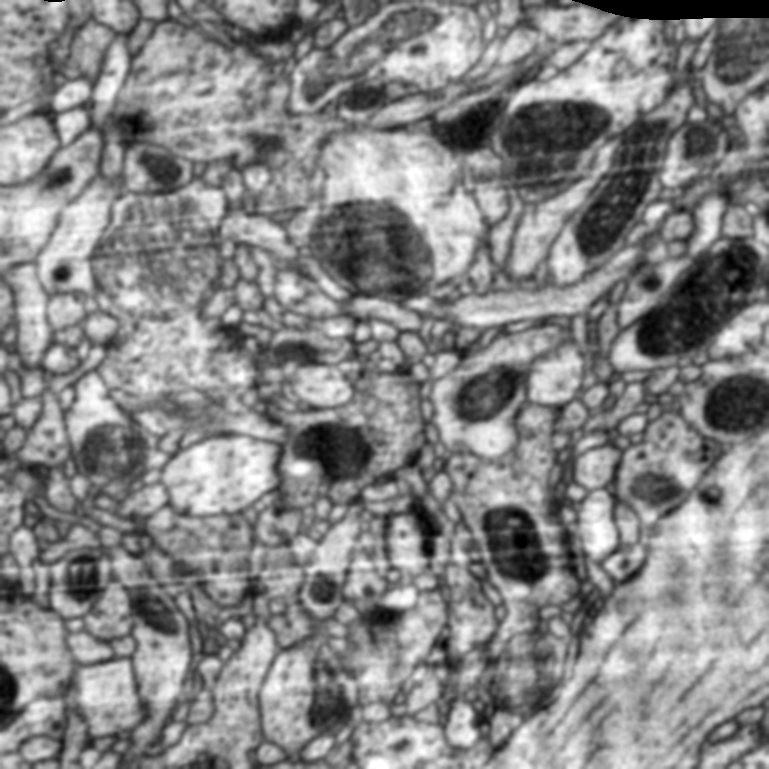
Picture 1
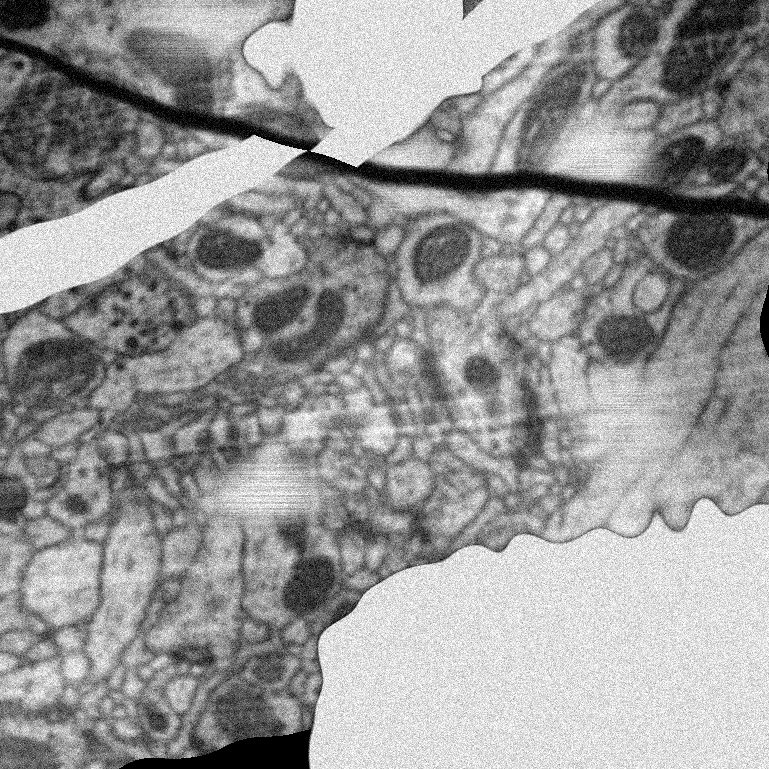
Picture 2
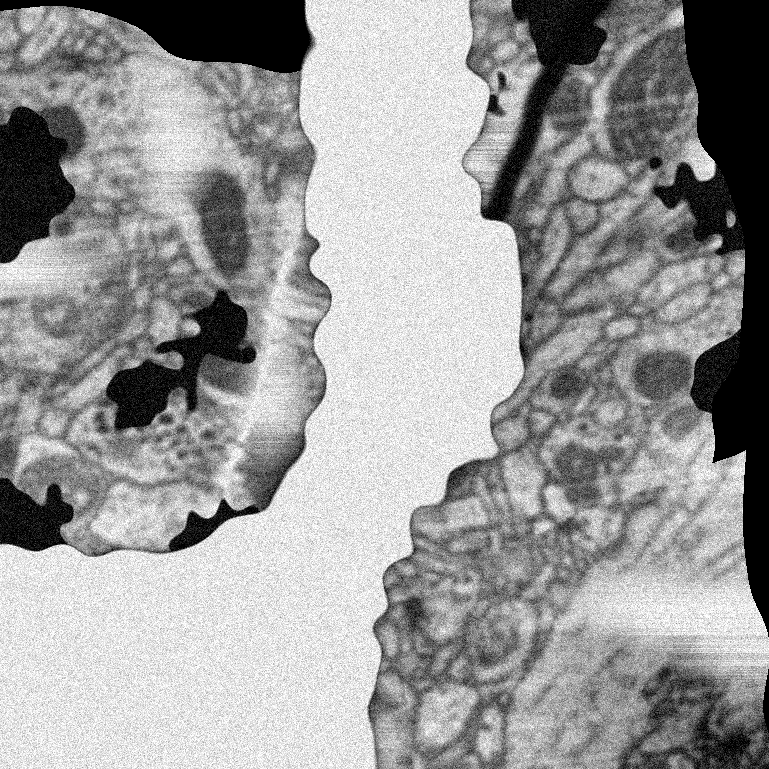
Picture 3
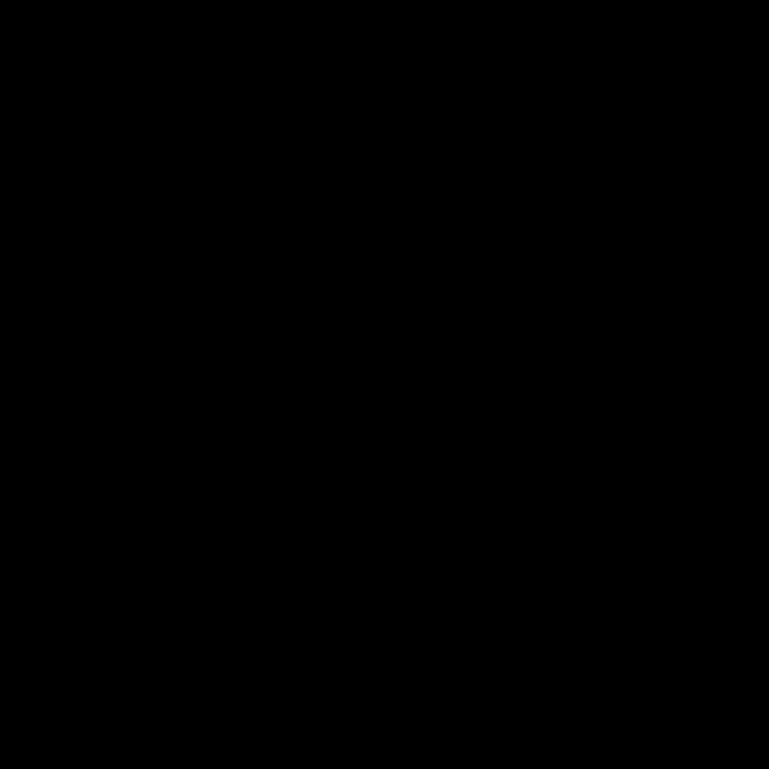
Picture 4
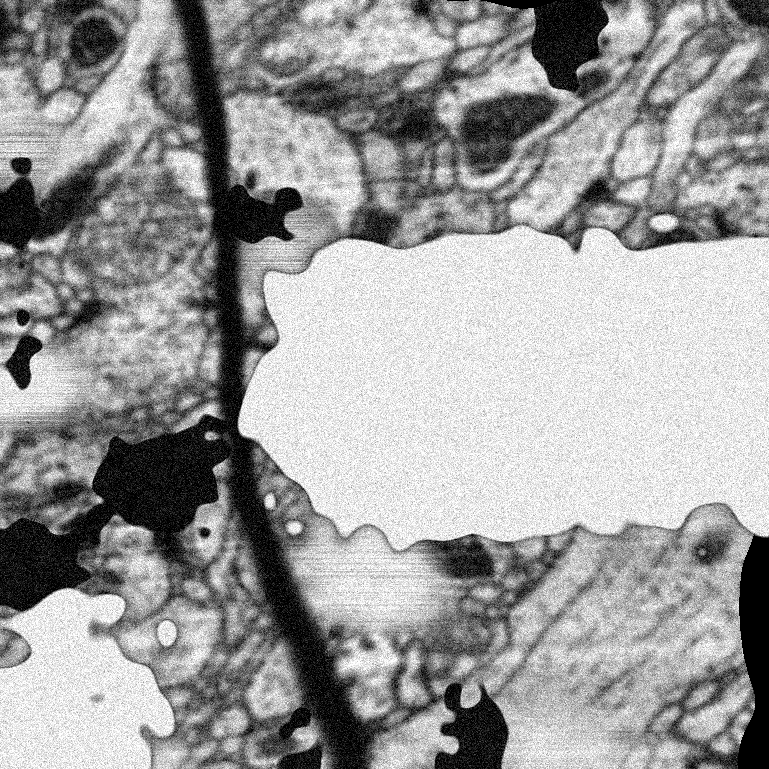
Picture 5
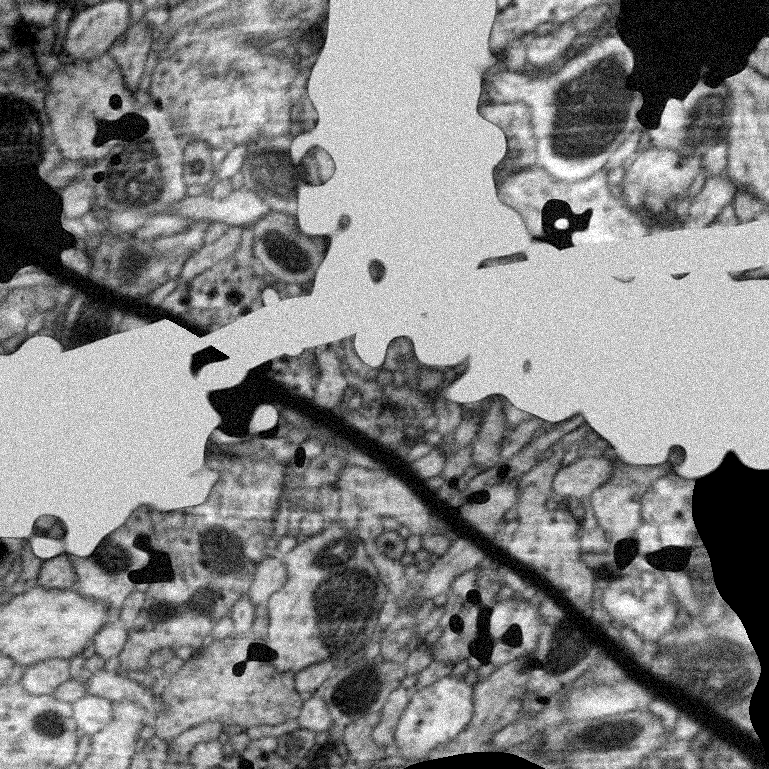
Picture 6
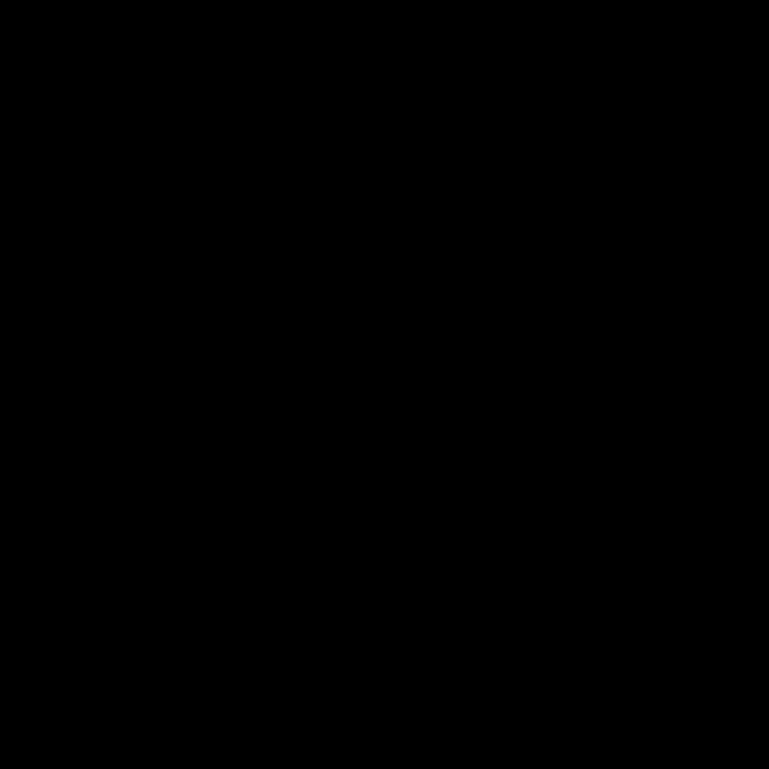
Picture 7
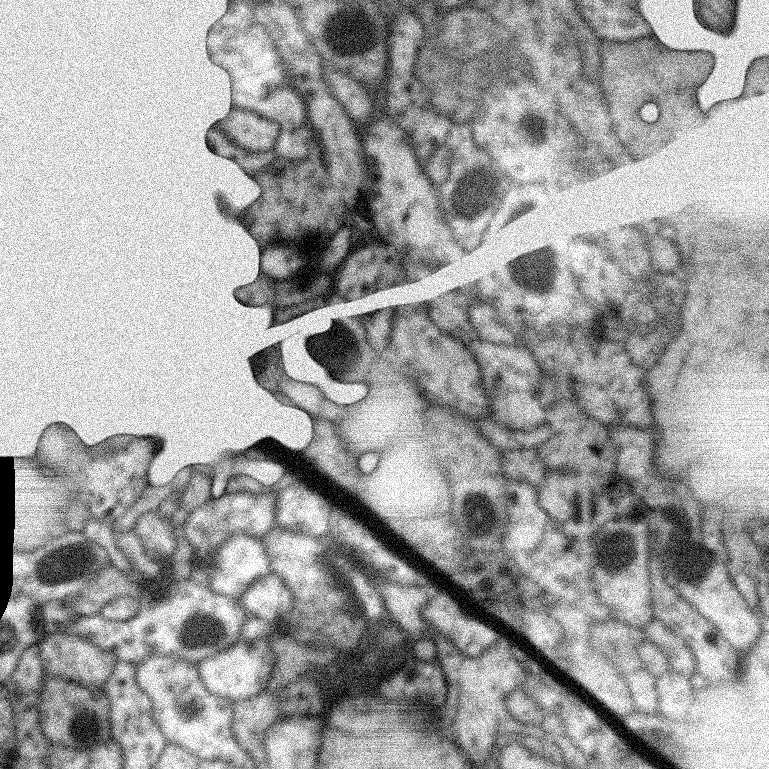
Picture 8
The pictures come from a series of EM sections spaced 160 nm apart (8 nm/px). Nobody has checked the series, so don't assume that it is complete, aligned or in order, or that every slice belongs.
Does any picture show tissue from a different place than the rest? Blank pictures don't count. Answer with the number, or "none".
8

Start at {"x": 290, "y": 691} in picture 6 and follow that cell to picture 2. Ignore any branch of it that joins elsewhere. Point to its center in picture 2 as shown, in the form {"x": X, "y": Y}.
{"x": 204, "y": 623}

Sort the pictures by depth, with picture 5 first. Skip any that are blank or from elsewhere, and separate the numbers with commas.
5, 1, 2, 3, 6

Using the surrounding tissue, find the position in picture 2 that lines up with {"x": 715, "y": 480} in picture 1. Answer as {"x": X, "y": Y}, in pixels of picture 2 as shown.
{"x": 677, "y": 319}

